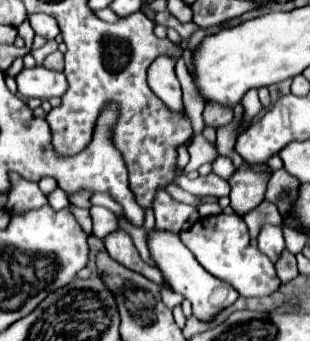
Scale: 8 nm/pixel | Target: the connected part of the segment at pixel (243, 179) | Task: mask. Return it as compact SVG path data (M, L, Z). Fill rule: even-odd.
M242 164L234 170L230 176L230 206L240 216L250 212L254 206L258 206L264 200L264 186L268 184L268 178L272 176L272 170L266 164Z

